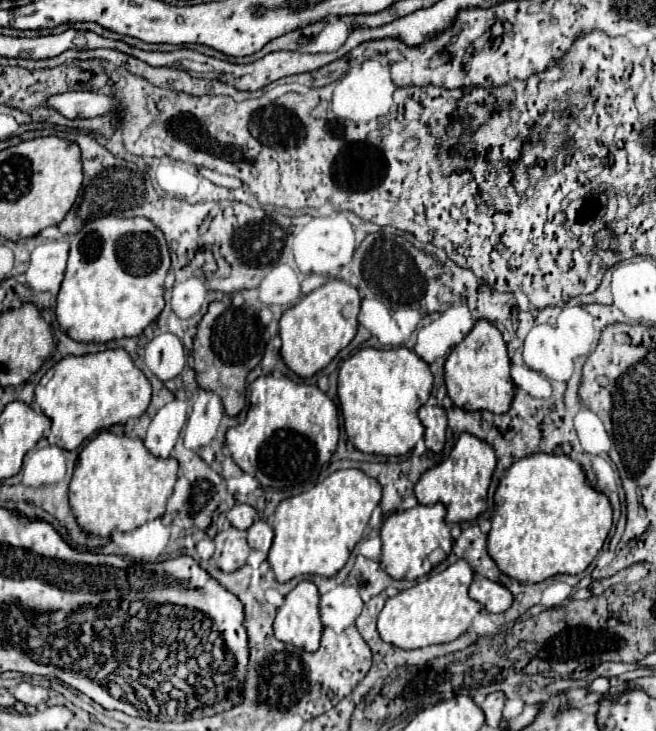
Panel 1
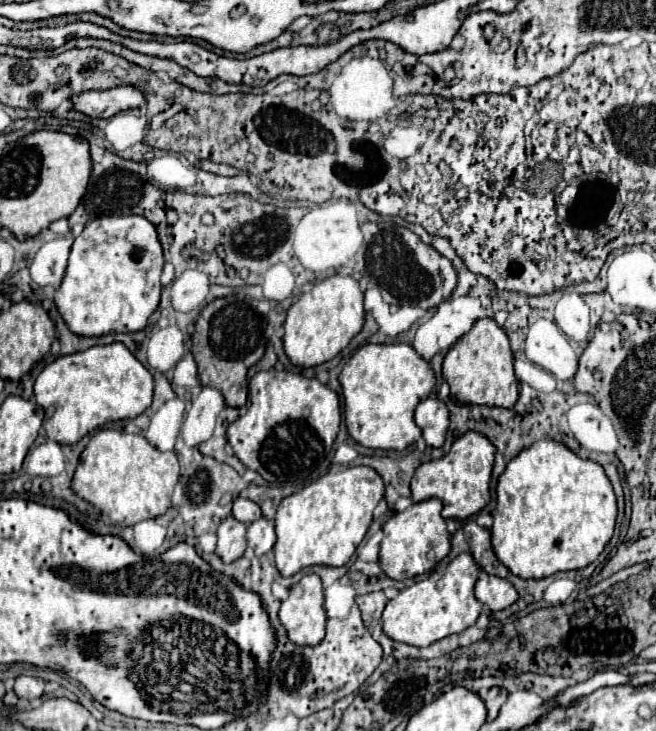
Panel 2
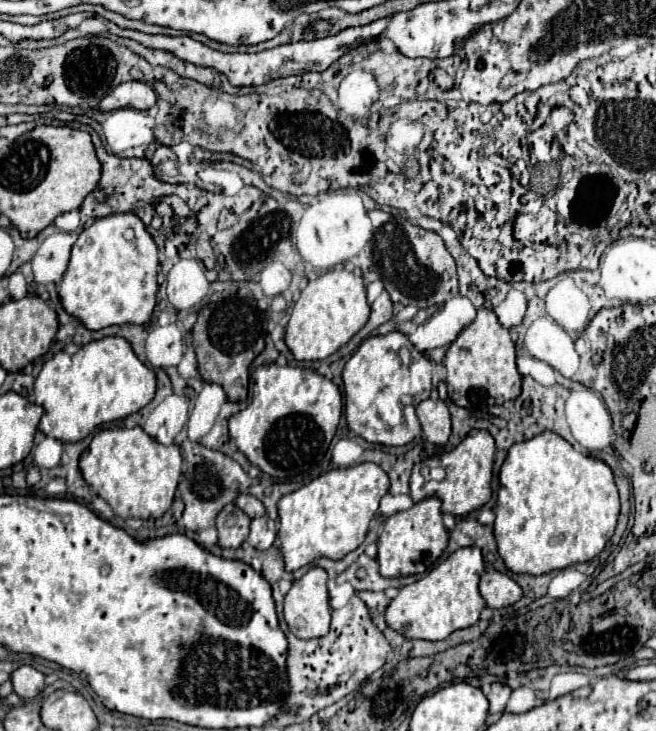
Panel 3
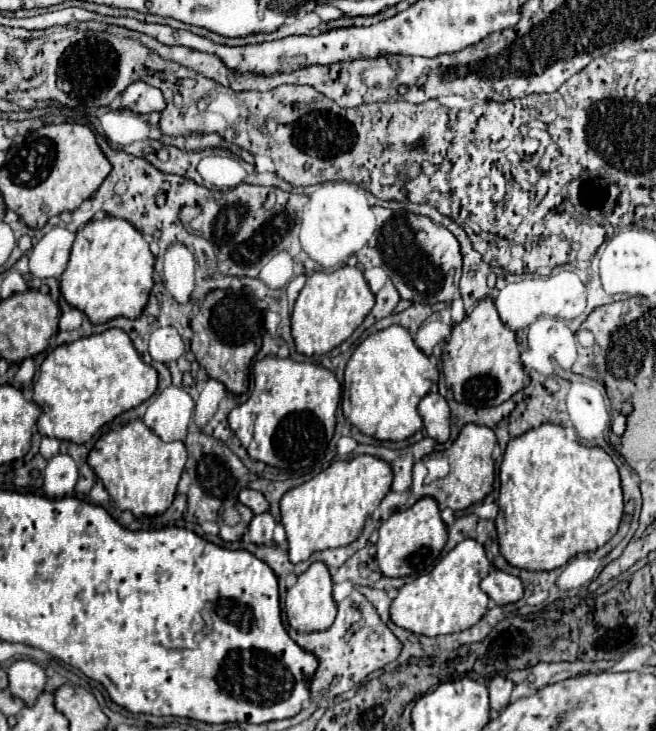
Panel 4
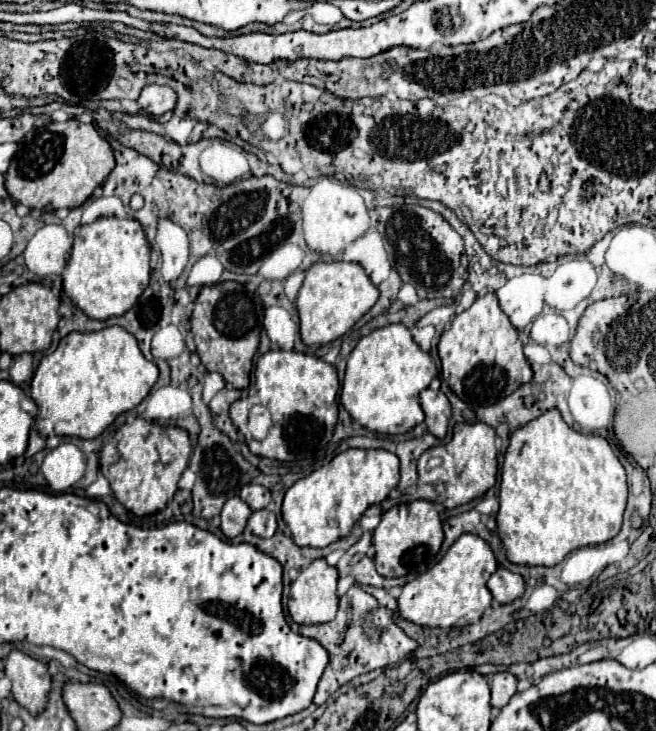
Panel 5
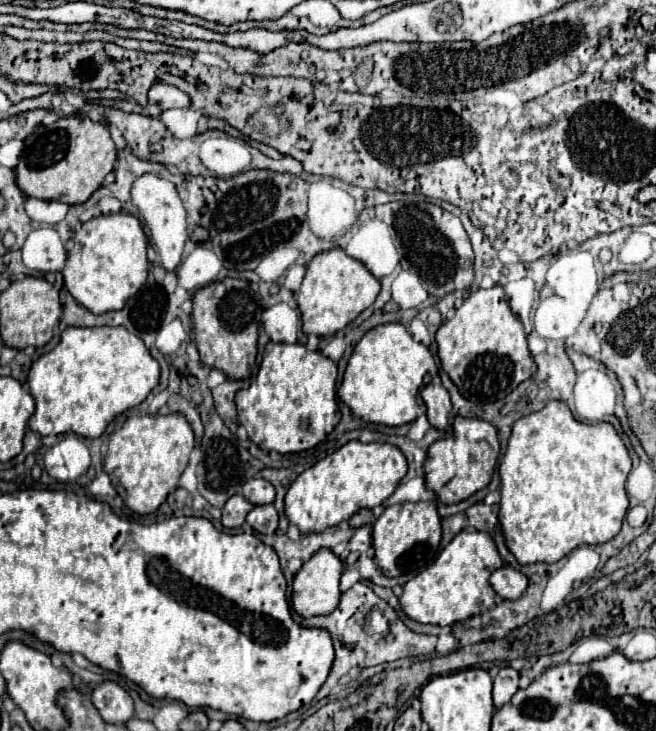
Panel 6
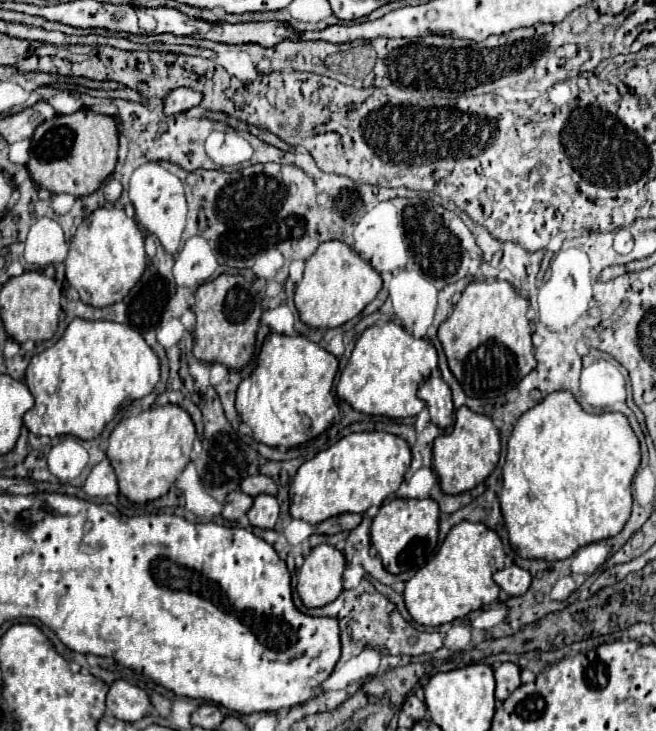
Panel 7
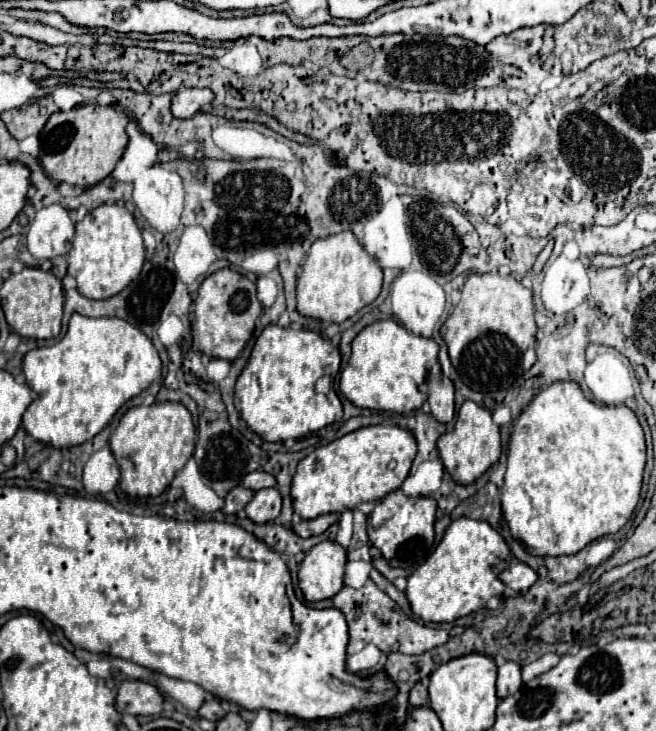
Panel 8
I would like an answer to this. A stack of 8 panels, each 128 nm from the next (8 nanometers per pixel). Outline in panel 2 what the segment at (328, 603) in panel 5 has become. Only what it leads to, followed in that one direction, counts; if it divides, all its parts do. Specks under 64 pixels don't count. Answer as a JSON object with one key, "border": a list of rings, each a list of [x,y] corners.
{"border":[[[316,574],[304,576],[290,588],[290,596],[282,602],[278,618],[288,638],[298,646],[316,646],[324,638],[324,588]]]}

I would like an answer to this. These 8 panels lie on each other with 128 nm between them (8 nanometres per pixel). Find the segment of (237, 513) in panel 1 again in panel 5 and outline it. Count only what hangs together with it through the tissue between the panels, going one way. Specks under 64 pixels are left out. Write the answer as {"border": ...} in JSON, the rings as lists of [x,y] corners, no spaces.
{"border":[[[246,484],[240,492],[240,498],[252,508],[252,510],[262,510],[266,508],[270,502],[272,502],[272,496],[270,496],[270,490],[264,488],[264,486],[258,486],[258,484]]]}

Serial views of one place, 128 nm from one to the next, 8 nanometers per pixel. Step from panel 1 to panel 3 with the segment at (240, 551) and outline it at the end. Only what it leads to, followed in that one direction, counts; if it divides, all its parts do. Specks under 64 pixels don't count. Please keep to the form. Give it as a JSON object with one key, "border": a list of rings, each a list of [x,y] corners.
{"border":[[[226,506],[216,520],[220,548],[240,548],[248,536],[250,518],[236,506]]]}

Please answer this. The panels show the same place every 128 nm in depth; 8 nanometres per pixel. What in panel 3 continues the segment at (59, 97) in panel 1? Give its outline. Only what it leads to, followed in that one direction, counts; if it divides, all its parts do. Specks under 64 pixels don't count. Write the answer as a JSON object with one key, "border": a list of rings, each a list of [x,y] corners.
{"border":[[[124,82],[114,88],[108,96],[104,96],[98,104],[98,110],[112,112],[118,108],[136,108],[136,110],[150,110],[156,104],[154,90],[144,82]]]}

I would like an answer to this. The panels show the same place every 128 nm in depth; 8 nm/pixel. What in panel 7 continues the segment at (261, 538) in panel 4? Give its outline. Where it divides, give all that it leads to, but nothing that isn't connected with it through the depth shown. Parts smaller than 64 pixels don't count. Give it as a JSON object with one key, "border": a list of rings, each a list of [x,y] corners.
{"border":[[[268,494],[254,498],[254,506],[248,510],[248,520],[256,528],[274,528],[278,520],[278,500]]]}

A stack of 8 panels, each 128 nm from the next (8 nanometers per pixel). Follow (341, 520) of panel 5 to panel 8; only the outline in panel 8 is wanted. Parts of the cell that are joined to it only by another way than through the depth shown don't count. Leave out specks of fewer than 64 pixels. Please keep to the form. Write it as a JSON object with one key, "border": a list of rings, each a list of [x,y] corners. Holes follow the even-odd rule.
{"border":[[[366,426],[354,430],[306,456],[292,478],[294,512],[302,520],[312,520],[330,512],[354,510],[362,502],[382,500],[400,488],[416,456],[414,436],[400,426]],[[310,462],[318,462],[310,466]]]}

